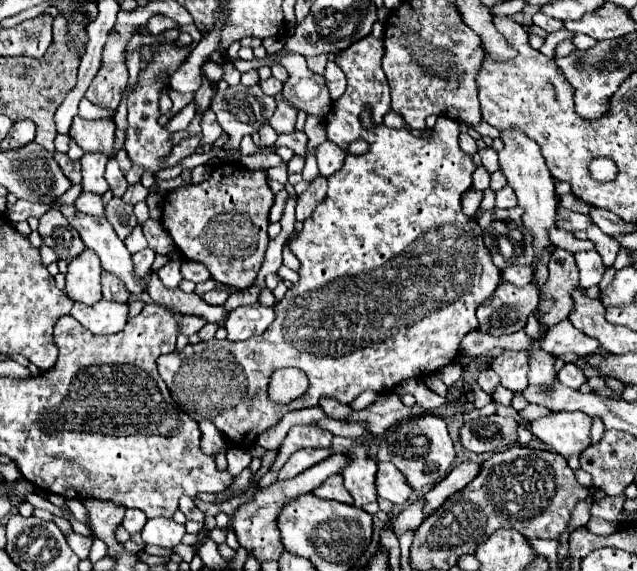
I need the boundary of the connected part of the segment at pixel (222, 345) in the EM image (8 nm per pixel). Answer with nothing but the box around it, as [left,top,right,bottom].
[158,36,502,446]

